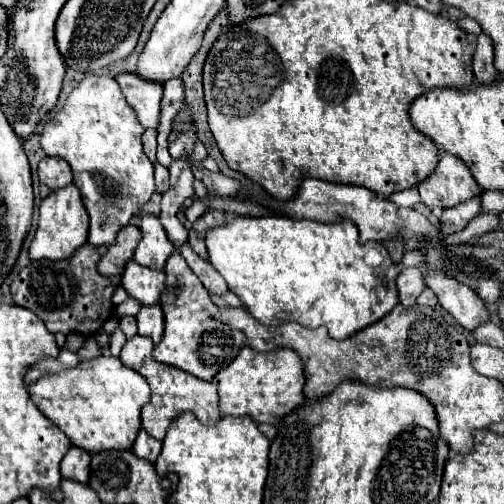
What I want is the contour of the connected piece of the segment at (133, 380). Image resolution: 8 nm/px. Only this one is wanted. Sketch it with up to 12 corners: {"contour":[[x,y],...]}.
{"contour":[[114,356],[46,374],[38,410],[90,454],[132,450],[148,382]]}

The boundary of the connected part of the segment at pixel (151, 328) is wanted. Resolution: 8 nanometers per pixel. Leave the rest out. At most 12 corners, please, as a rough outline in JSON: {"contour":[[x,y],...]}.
{"contour":[[160,304],[142,308],[136,316],[138,334],[158,344],[164,334]]}

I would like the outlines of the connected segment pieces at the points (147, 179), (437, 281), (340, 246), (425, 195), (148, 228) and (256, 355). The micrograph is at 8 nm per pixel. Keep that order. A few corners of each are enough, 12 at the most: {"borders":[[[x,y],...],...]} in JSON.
{"borders":[[[88,74],[40,144],[64,158],[112,246],[156,192],[144,126]],[[434,270],[426,286],[440,306],[472,332],[490,320],[484,300],[468,286]],[[238,216],[210,264],[256,320],[336,340],[400,302],[348,220]],[[440,152],[418,186],[428,208],[452,208],[482,194],[456,156]],[[140,216],[134,262],[164,270],[174,246],[156,216]],[[250,346],[220,370],[220,412],[278,424],[304,404],[294,350]]]}

